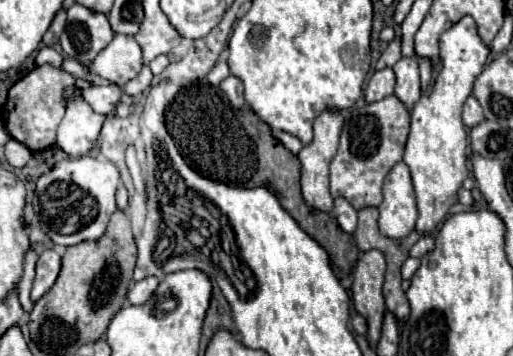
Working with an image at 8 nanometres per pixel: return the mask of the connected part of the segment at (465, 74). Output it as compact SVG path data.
M462 16L452 28L440 36L438 62L432 68L432 80L412 108L412 124L404 148L404 162L412 172L412 184L418 200L418 232L432 232L456 202L456 192L468 176L466 148L468 134L462 124L462 104L472 92L474 78L482 72L490 56L488 44L478 36L472 16Z

